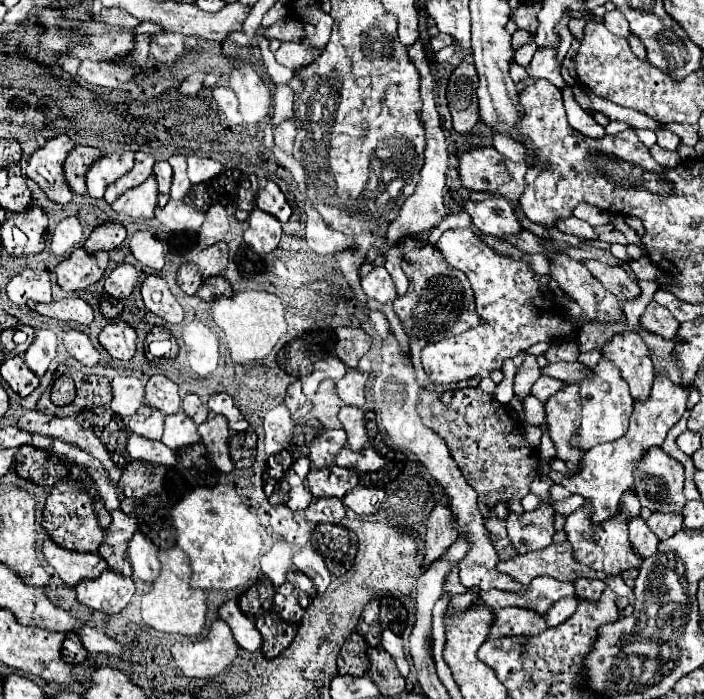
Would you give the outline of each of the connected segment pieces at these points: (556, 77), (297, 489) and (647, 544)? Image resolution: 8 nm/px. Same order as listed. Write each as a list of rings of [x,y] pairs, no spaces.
[[[550,45],[550,47],[540,47],[540,49],[536,51],[530,67],[528,67],[526,71],[528,71],[532,77],[536,77],[536,79],[540,79],[540,77],[546,79],[546,77],[548,77],[550,83],[554,83],[556,87],[564,89],[566,83],[564,83],[560,71],[556,69],[556,53],[558,53],[558,49],[552,47],[552,45]]]
[[[302,484],[290,488],[289,492],[286,493],[286,505],[290,509],[304,509],[310,505],[310,501],[313,499],[310,491]]]
[[[632,517],[628,521],[628,527],[630,527],[630,543],[632,543],[632,547],[636,547],[636,551],[640,551],[640,555],[644,555],[644,557],[654,555],[660,539],[648,529],[646,521],[642,517]]]

